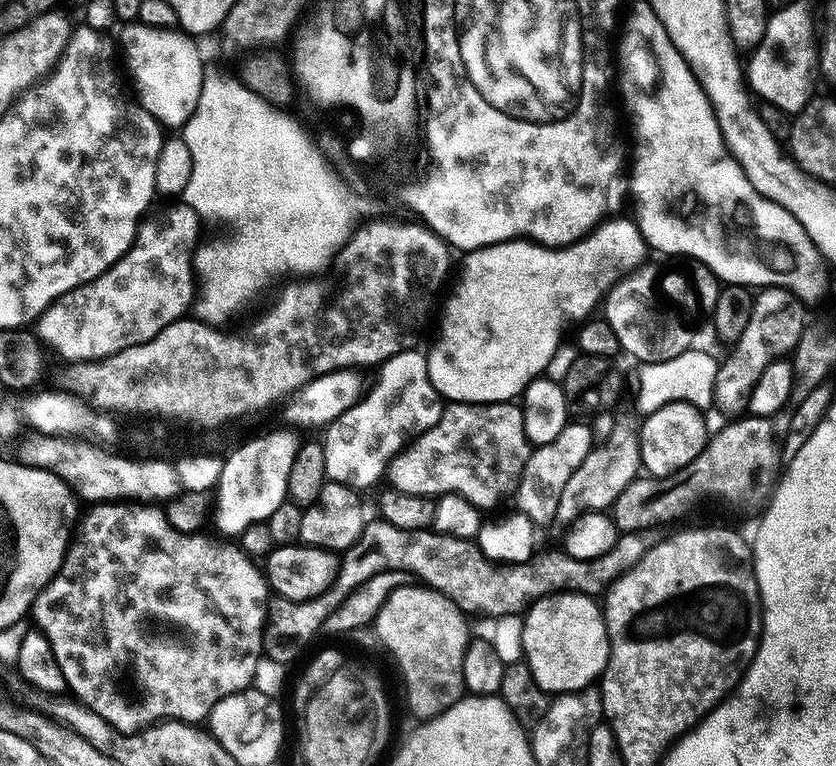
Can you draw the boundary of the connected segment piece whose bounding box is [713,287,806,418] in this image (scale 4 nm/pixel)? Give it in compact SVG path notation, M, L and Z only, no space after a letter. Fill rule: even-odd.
M761 288L755 293L750 320L741 336L731 345L732 353L719 361L714 382L715 407L720 407L728 418L739 417L747 409L750 394L758 378L762 378L762 370L766 370L773 360L787 357L796 349L806 327L804 311L804 301L785 288Z

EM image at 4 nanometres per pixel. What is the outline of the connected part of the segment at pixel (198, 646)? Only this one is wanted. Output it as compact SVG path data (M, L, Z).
M96 502L91 505L92 508L80 520L80 525L74 528L74 535L71 537L68 550L64 554L64 561L60 569L54 574L52 581L45 586L33 601L30 609L31 619L36 619L35 627L50 642L50 650L54 650L54 658L58 658L58 666L62 666L62 678L66 678L68 683L67 691L71 693L75 699L81 704L85 704L90 710L94 710L94 714L98 714L102 718L106 718L106 722L110 722L110 726L114 726L120 732L138 732L142 728L148 727L150 724L157 723L162 720L182 720L185 722L200 722L212 713L212 707L215 706L222 698L226 698L235 692L243 692L249 687L248 684L252 680L252 675L256 672L256 667L262 661L262 653L264 651L264 621L268 619L268 602L270 599L270 589L263 571L256 569L257 561L253 557L248 556L242 551L239 543L224 542L228 544L219 544L212 536L204 536L200 532L183 532L173 526L168 520L168 513L163 507L157 506L152 502Z

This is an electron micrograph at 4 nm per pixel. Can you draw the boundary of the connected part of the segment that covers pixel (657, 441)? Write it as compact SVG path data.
M674 401L643 417L644 425L639 425L640 462L643 471L650 476L669 476L682 466L694 462L710 439L705 413L685 401Z

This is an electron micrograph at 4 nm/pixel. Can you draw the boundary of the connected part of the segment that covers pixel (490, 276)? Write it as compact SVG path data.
M609 218L596 225L587 236L584 236L575 244L566 244L562 248L550 248L542 244L535 243L527 238L517 238L515 240L504 240L500 244L485 244L483 248L474 248L470 252L463 253L464 261L460 264L460 273L456 276L456 285L452 288L452 293L448 297L445 295L444 309L440 312L440 333L436 336L436 341L432 344L432 349L427 349L428 373L430 382L434 390L445 401L457 404L502 404L512 402L523 393L524 387L531 380L543 377L548 371L550 358L554 356L554 350L560 347L564 332L564 327L571 320L583 321L589 315L588 311L592 307L599 305L603 301L607 291L616 284L623 276L628 275L633 269L639 268L645 263L646 245L644 236L640 229L636 227L631 219L616 220L620 218Z

